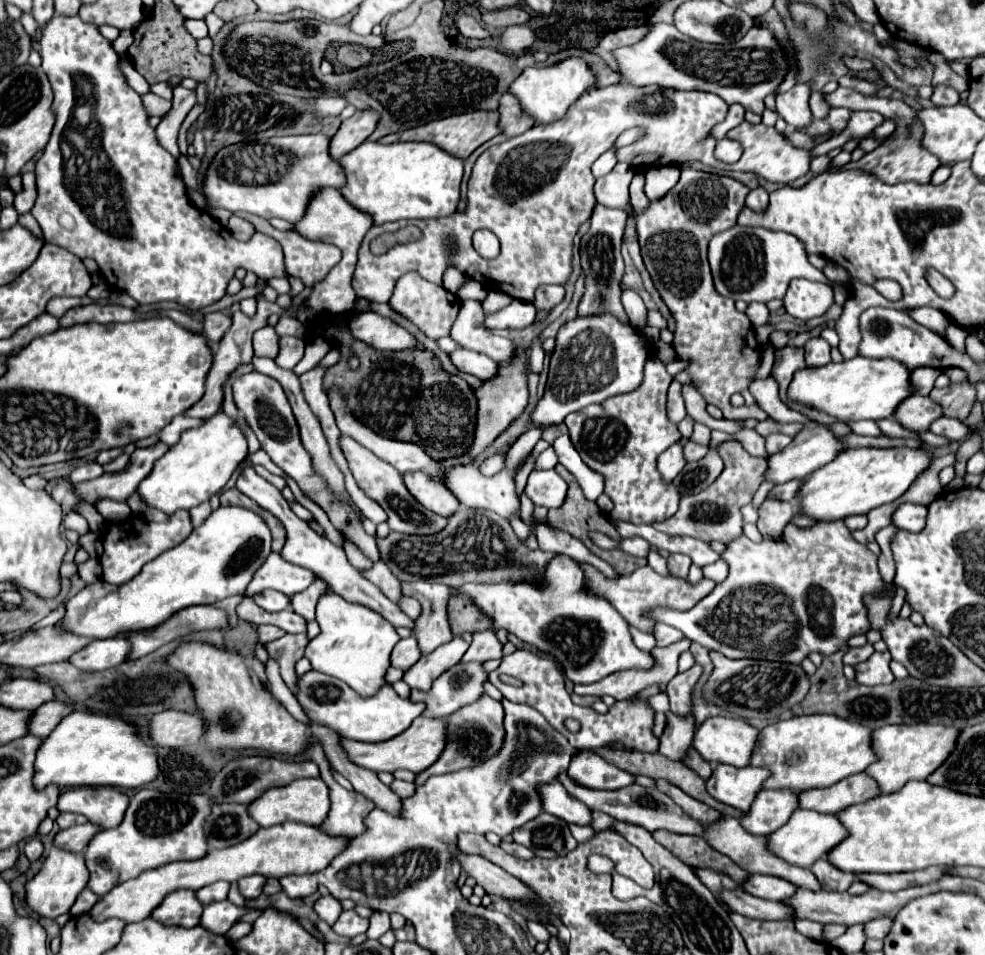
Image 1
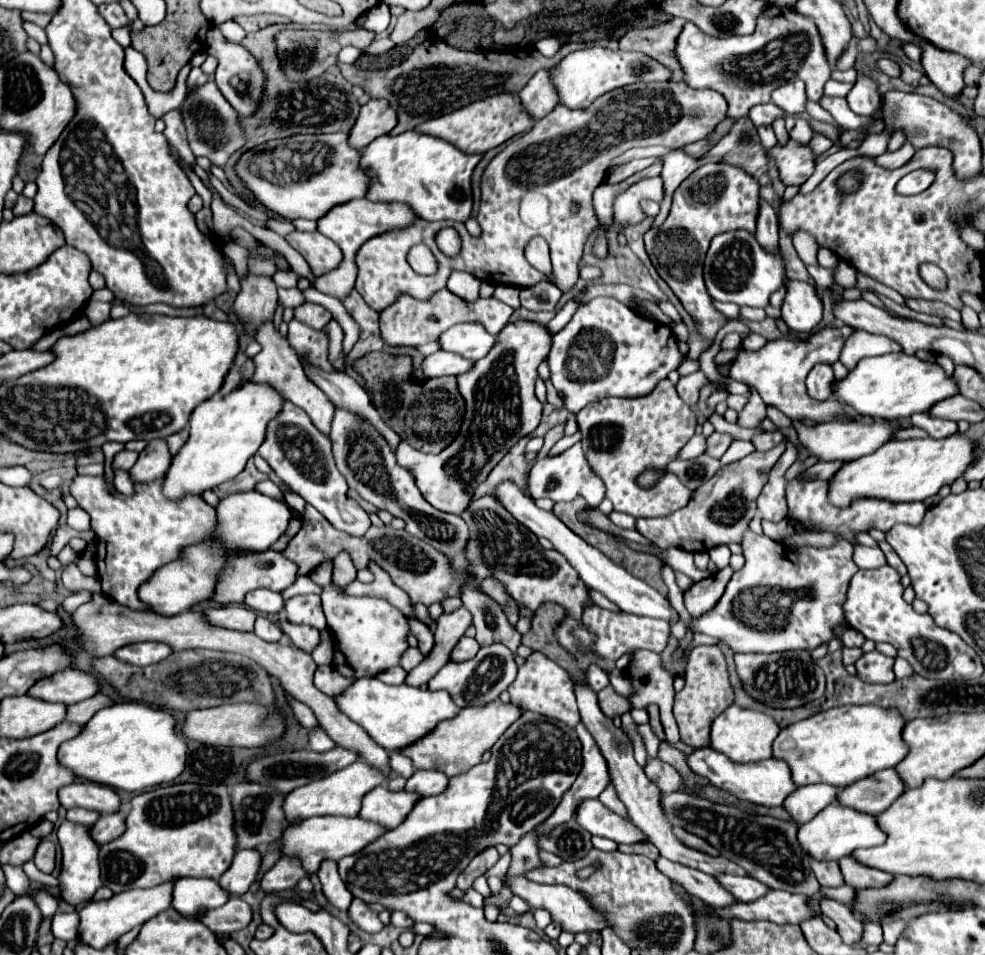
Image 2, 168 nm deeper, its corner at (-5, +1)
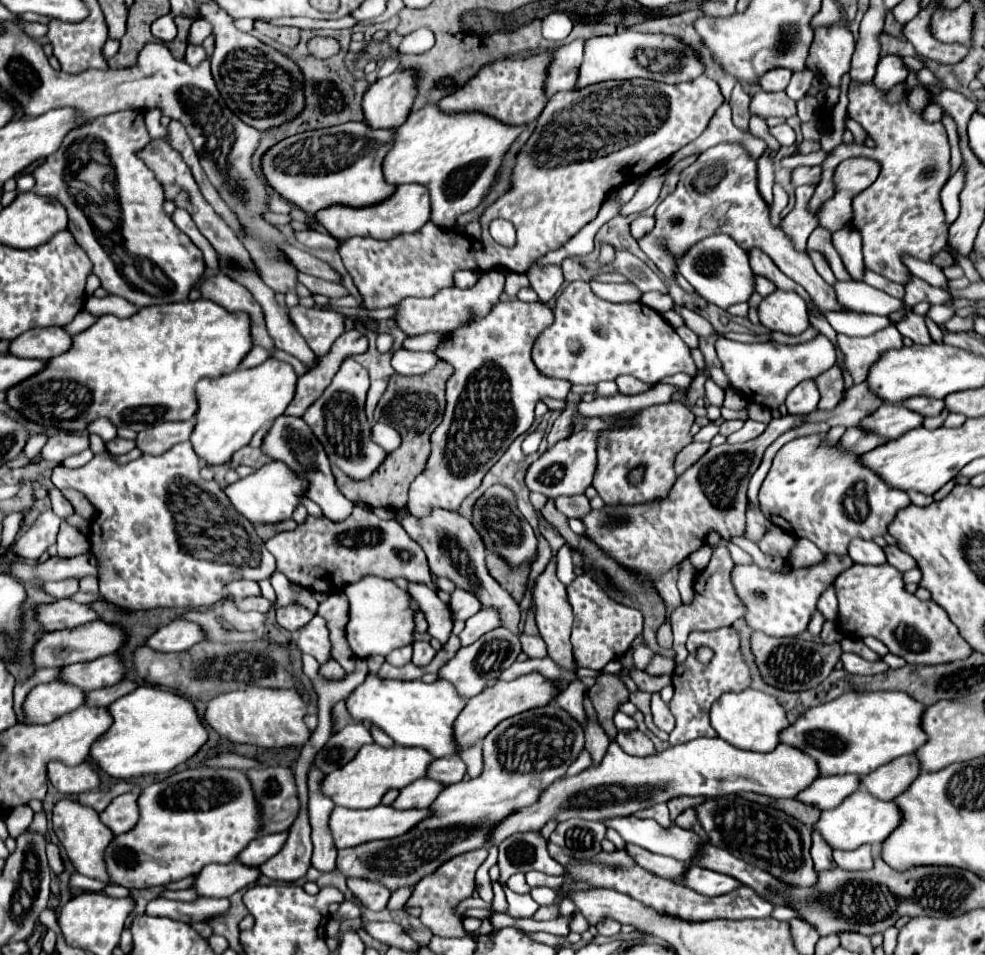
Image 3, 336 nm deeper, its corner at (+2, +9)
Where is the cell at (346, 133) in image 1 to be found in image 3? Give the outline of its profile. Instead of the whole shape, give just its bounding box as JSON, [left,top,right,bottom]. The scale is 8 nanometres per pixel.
[362,71,416,129]

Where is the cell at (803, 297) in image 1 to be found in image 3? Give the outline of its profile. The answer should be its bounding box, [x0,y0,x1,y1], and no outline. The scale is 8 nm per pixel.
[760,291,808,333]

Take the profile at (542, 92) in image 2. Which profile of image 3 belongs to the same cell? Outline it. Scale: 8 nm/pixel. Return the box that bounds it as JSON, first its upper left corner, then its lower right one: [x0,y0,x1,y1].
[544,39,584,97]

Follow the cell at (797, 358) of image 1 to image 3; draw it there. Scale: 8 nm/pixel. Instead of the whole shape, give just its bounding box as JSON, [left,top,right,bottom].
[716,335,836,409]

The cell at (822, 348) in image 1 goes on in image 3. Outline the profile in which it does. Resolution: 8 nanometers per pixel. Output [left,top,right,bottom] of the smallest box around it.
[786,379,820,415]

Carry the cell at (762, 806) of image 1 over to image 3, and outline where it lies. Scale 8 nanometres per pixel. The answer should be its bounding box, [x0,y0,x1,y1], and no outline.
[796,775,860,809]

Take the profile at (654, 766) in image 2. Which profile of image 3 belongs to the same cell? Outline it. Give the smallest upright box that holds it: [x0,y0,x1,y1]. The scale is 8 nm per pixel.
[616,731,656,757]

